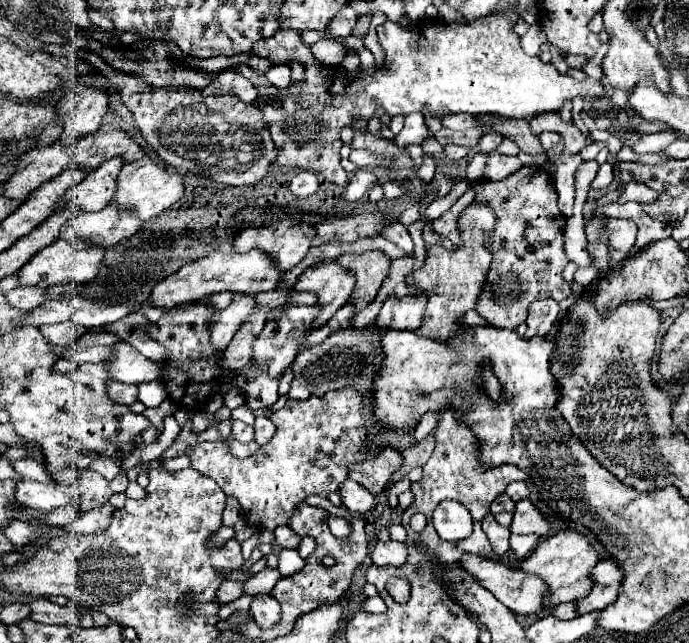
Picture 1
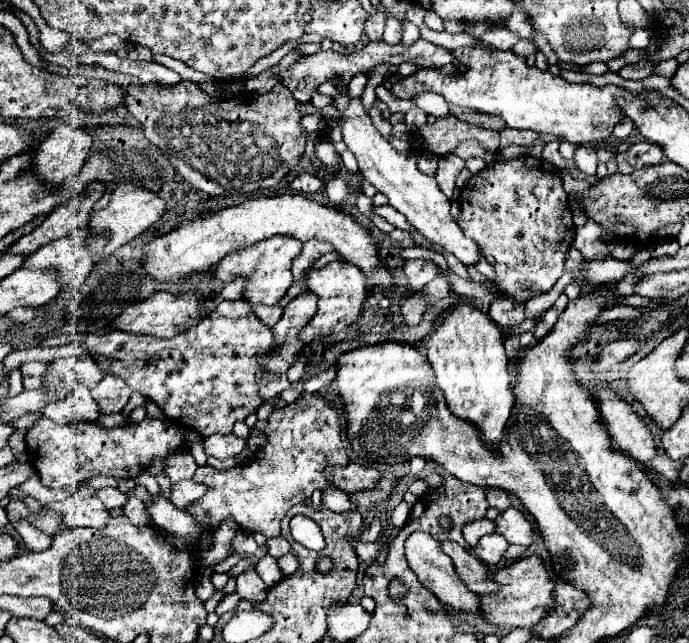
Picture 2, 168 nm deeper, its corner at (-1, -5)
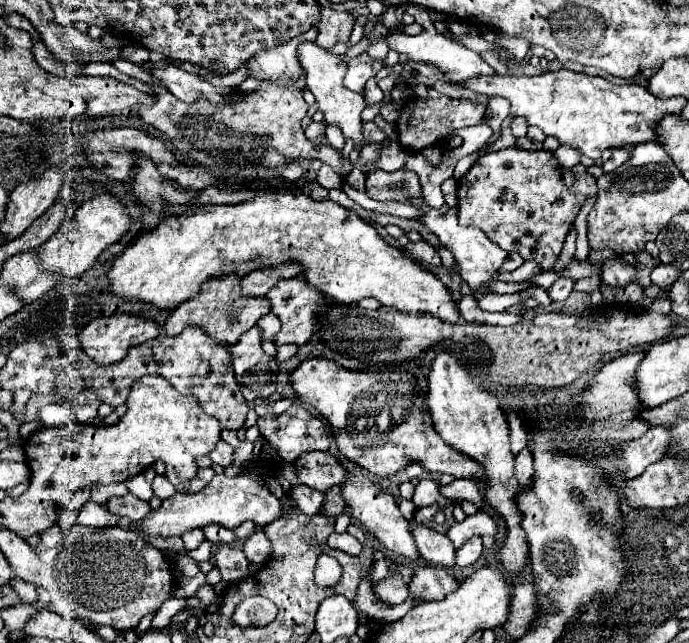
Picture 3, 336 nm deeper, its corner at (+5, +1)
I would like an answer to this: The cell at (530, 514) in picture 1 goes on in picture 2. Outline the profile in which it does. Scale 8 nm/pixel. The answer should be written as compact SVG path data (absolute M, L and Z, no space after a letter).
M508 507L504 513L500 513L500 517L494 519L494 523L496 523L496 533L500 533L508 543L514 545L532 543L532 527L518 509Z

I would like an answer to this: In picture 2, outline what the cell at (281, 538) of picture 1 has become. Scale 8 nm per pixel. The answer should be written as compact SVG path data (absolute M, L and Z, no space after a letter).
M272 537L272 539L268 539L266 547L268 547L268 555L272 555L274 559L280 559L282 555L290 553L290 543L288 543L286 539L282 539L282 537Z

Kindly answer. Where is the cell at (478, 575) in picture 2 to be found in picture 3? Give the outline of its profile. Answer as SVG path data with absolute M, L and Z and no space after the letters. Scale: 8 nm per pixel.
M412 525L412 535L426 563L442 569L452 569L456 565L456 549L454 545L450 545L450 539L446 535L424 525Z

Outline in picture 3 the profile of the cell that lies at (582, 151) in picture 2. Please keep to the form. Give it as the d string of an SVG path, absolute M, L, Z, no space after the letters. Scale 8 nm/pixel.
M560 145L554 155L564 169L572 169L574 165L580 163L580 157L582 157L582 153L578 153L578 149L566 149L564 145Z

